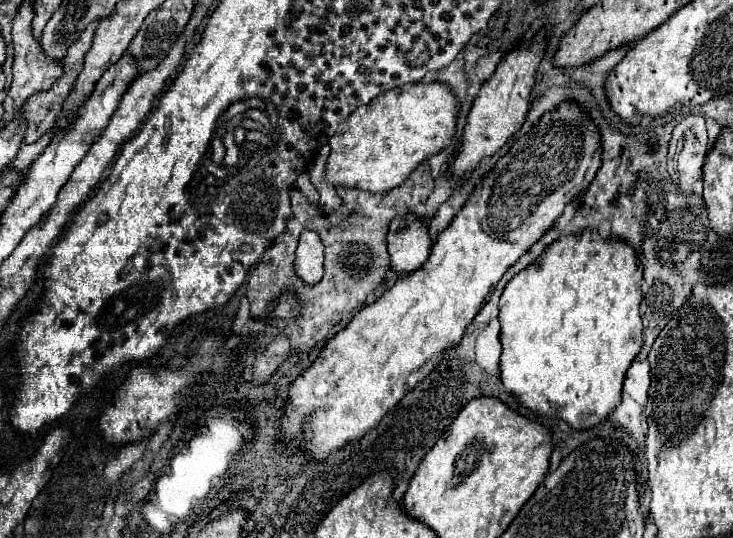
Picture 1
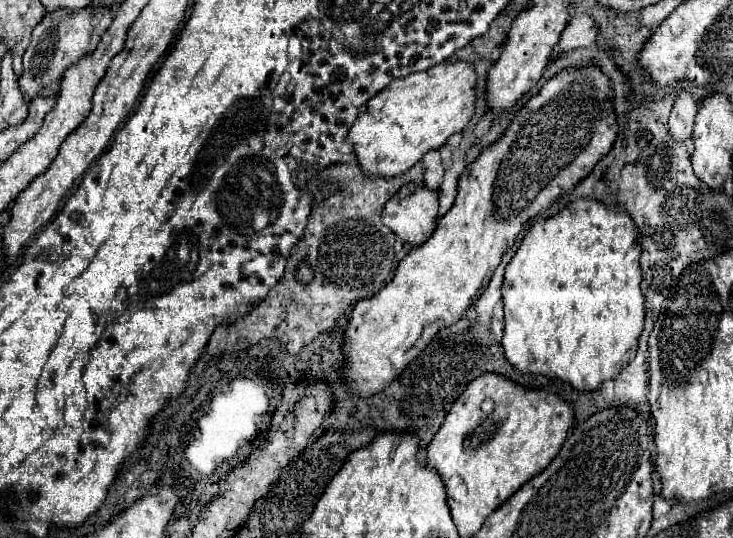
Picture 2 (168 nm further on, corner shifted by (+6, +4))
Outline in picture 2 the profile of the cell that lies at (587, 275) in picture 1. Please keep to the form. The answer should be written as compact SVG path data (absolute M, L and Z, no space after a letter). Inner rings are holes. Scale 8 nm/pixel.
M576 198L558 210L556 216L536 220L522 238L514 258L506 266L502 286L504 298L504 338L502 346L508 362L526 374L546 374L560 378L574 388L594 390L634 358L638 338L644 328L644 296L640 290L640 250L638 228L626 210L594 198Z

